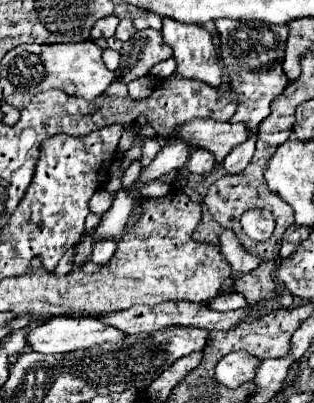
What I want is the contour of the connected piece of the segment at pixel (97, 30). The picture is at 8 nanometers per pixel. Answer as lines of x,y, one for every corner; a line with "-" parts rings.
107,16
107,18
97,20
97,24
95,24
93,30
91,30
91,40
97,40
97,38
111,38
111,36
115,34
117,24
119,24
119,18
117,18
117,16

